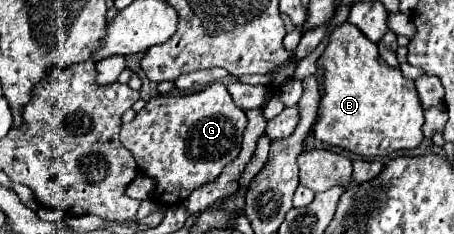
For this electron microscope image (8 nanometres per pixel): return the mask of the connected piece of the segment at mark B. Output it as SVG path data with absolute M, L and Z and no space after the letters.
M349 21L337 25L329 35L329 43L323 55L317 61L317 67L323 69L323 97L319 101L317 123L313 127L313 135L329 145L347 149L357 155L387 155L399 149L413 149L421 143L423 133L423 109L415 91L415 83L405 79L399 69L381 63L379 49L373 41L369 41L355 25Z

